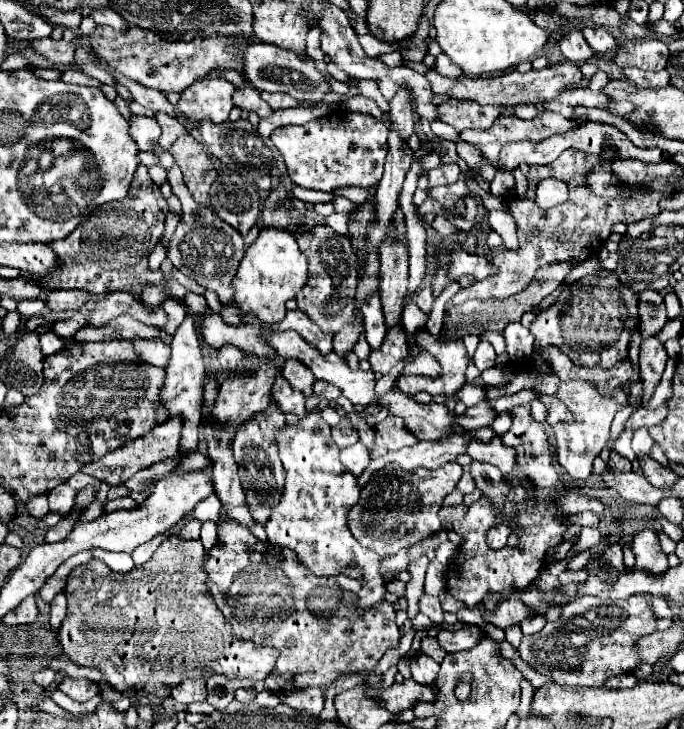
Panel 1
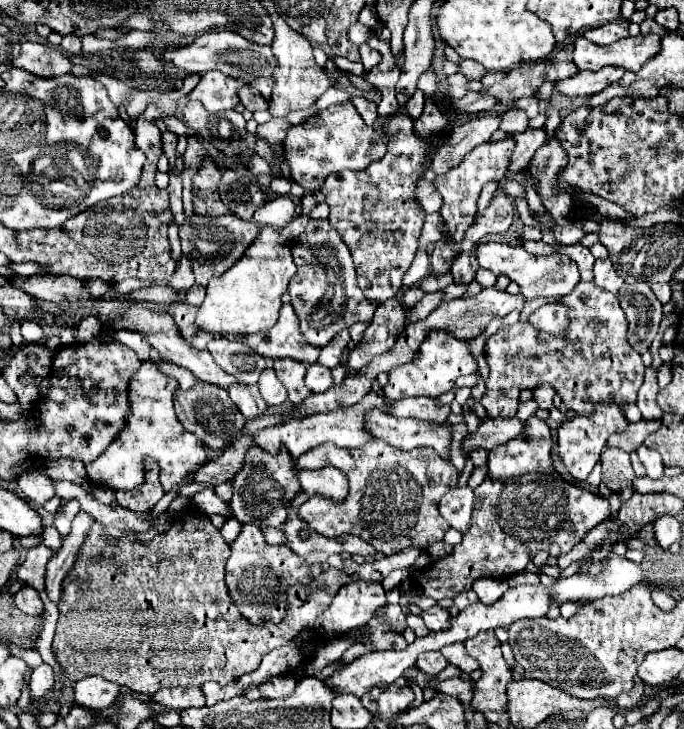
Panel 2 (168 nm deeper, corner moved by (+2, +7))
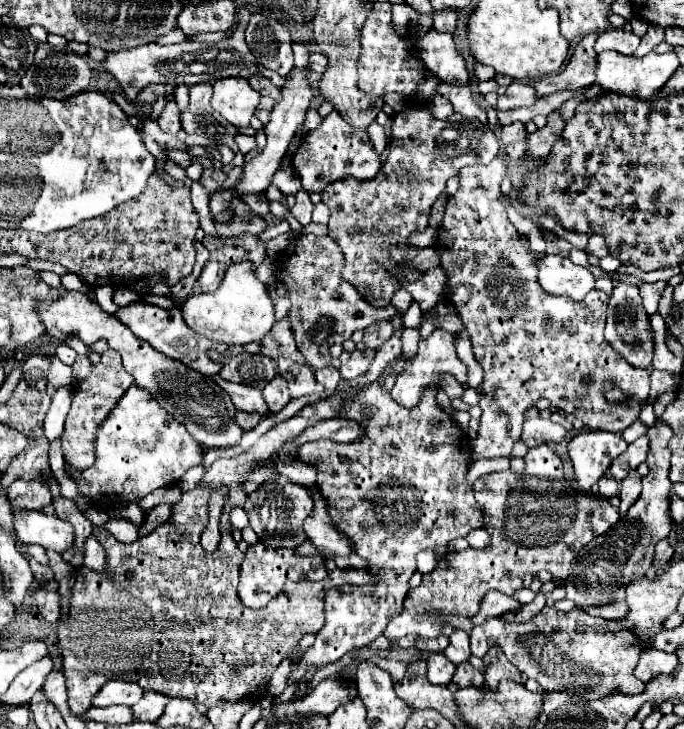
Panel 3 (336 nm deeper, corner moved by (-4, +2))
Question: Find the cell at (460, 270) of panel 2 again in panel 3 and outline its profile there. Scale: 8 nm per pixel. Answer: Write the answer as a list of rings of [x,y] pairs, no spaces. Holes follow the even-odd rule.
[[[498,155],[496,161],[488,165],[464,167],[460,171],[456,203],[454,198],[448,200],[436,243],[440,251],[440,267],[448,279],[446,301],[454,305],[464,329],[470,333],[474,355],[484,369],[484,379],[478,385],[478,405],[482,407],[482,393],[498,393],[498,407],[482,407],[478,439],[472,441],[472,459],[508,457],[512,453],[512,445],[520,439],[524,411],[530,409],[538,399],[548,399],[566,415],[580,419],[590,431],[622,433],[638,419],[640,403],[650,393],[650,373],[646,369],[632,369],[632,365],[628,365],[604,341],[608,295],[602,291],[592,291],[584,301],[574,303],[568,301],[568,297],[548,295],[540,287],[536,255],[524,247],[524,239],[516,233],[500,205],[500,179],[506,175],[506,167],[506,157],[500,159]],[[584,377],[592,379],[590,387],[582,385]],[[604,381],[614,381],[628,395],[628,407],[610,405],[606,401],[602,393]]]

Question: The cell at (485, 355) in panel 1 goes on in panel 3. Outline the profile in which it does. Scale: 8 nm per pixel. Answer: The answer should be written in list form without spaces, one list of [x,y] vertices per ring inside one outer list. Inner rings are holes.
[[[560,255],[538,259],[538,281],[546,293],[566,295],[572,301],[582,301],[594,289],[594,275],[590,269],[574,265]]]

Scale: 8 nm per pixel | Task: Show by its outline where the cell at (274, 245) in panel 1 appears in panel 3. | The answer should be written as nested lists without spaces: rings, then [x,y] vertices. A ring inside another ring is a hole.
[[[248,261],[230,265],[216,291],[186,299],[180,311],[186,325],[192,331],[196,331],[198,335],[210,341],[226,345],[246,345],[252,341],[262,341],[262,337],[274,325],[274,303],[268,295],[266,285],[254,277]]]

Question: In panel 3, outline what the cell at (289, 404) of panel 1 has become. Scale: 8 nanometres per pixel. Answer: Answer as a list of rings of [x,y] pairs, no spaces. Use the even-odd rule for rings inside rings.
[[[276,375],[264,389],[264,399],[268,403],[270,413],[278,413],[280,409],[284,409],[290,401],[290,393],[288,393],[288,385],[284,385],[284,379],[280,375]]]

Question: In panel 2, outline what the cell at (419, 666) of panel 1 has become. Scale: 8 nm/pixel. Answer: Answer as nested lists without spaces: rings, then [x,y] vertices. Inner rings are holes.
[[[424,652],[424,654],[420,654],[418,660],[416,660],[416,668],[418,668],[420,672],[424,672],[424,674],[430,674],[430,676],[438,674],[438,672],[444,670],[446,666],[448,666],[448,660],[446,660],[440,652]]]

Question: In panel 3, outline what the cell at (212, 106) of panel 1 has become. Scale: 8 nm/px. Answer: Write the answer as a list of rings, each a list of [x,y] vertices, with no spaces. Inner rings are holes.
[[[228,77],[214,83],[212,107],[232,125],[248,127],[248,121],[254,115],[258,103],[260,93],[254,91],[244,77]]]

